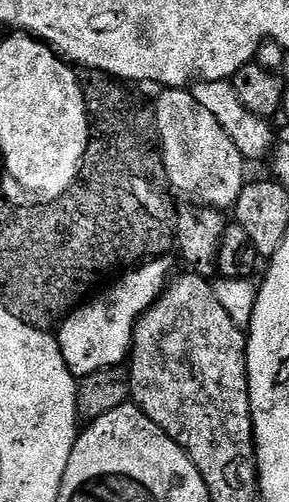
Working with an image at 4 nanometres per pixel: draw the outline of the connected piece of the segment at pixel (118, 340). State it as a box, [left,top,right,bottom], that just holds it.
[58,258,173,378]

